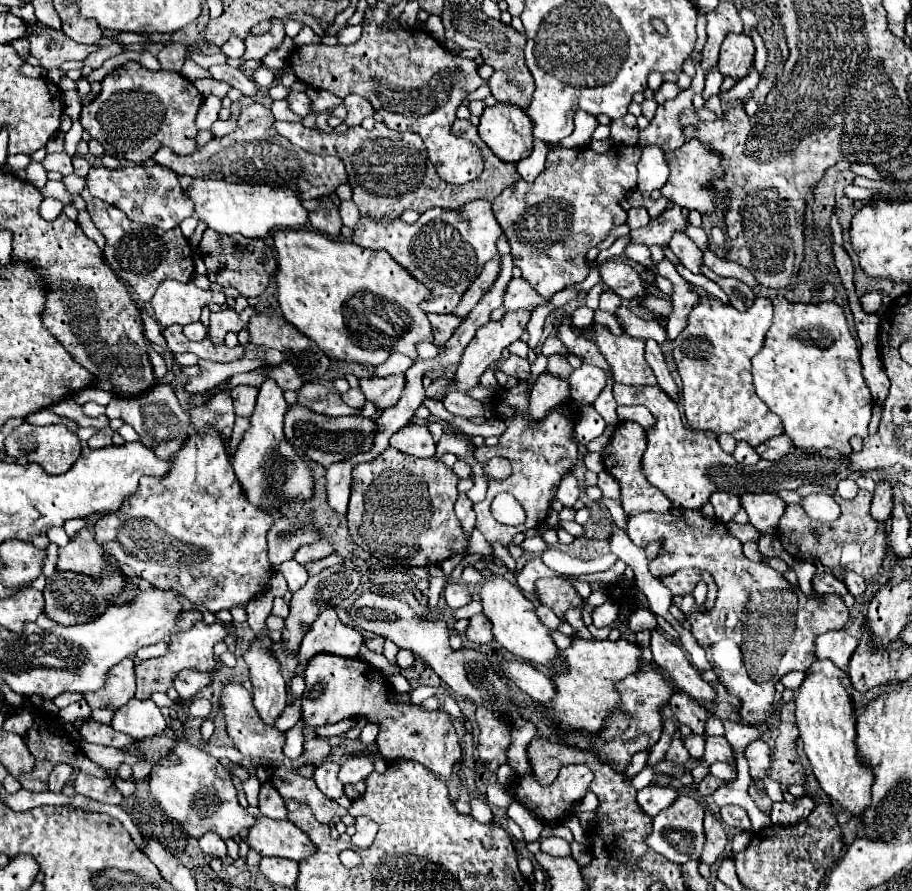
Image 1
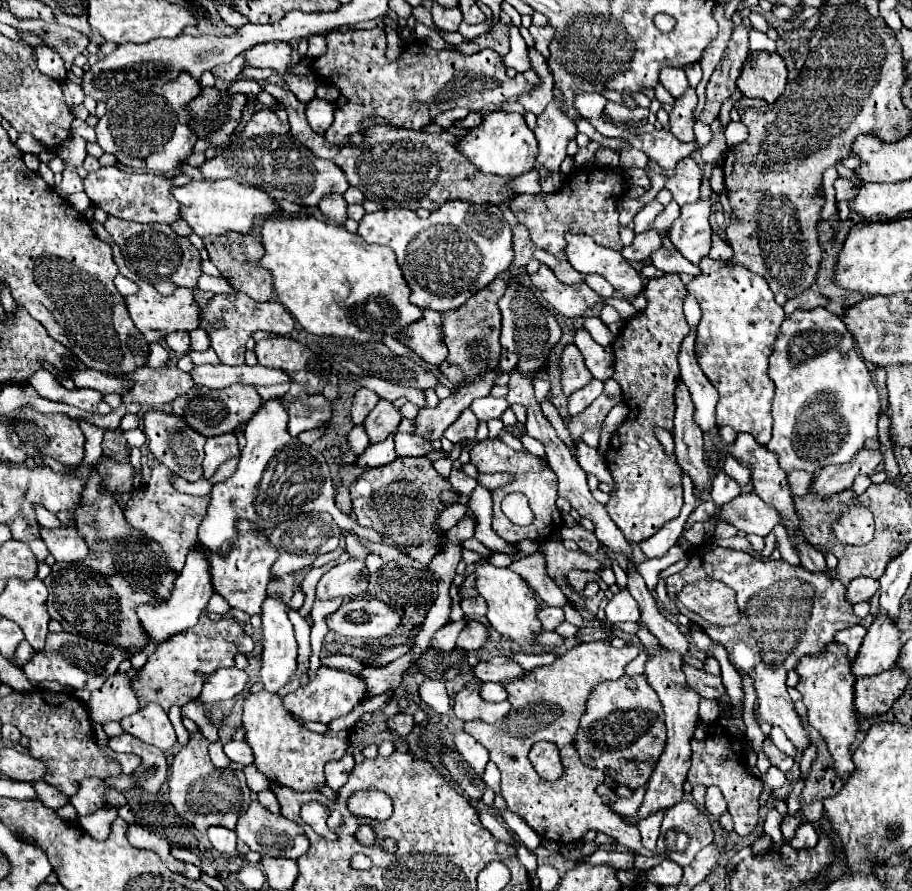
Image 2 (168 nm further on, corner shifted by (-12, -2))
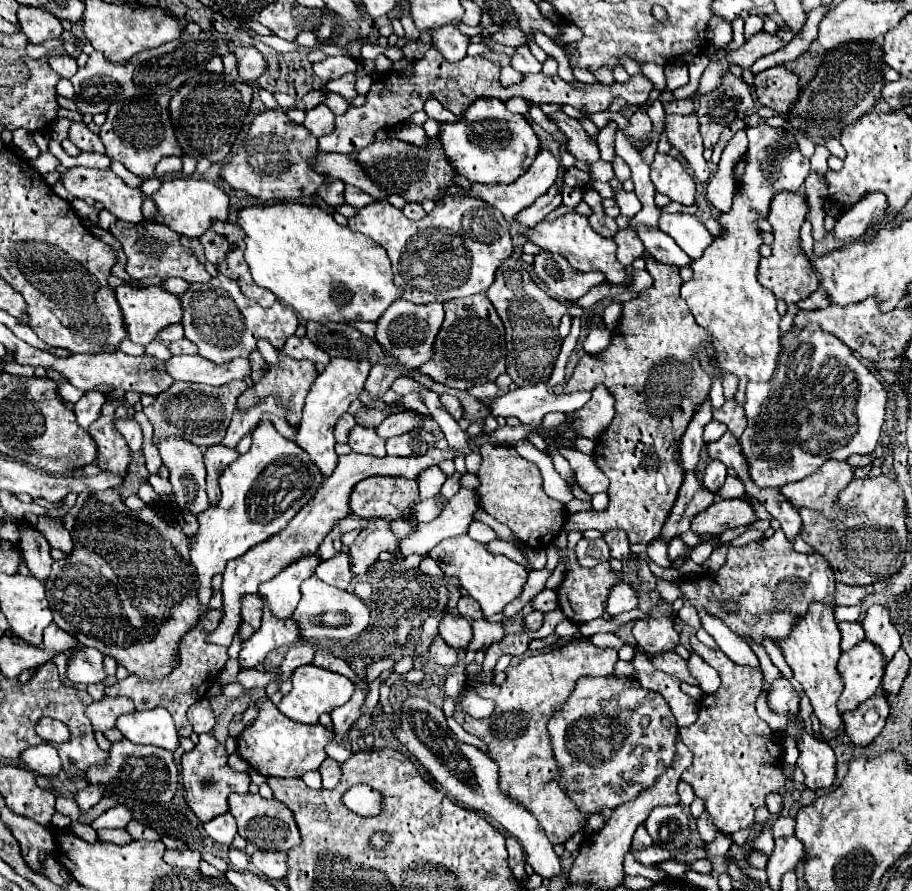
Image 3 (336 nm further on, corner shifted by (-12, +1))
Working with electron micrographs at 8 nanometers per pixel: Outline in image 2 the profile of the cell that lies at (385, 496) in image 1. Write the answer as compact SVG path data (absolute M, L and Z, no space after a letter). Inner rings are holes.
M398 457L388 465L374 467L358 477L356 483L350 485L352 495L352 509L362 527L376 529L390 529L392 533L386 535L390 545L394 543L422 543L422 541L436 541L438 535L432 533L434 519L444 511L444 503L440 501L440 493L444 489L452 489L450 481L440 477L432 461L426 457Z

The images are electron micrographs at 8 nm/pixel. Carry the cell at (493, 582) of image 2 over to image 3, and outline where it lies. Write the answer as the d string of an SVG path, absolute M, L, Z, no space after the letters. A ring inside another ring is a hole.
M466 534L442 540L440 544L436 544L432 548L430 556L438 562L438 566L442 568L442 572L446 576L458 578L460 586L472 598L476 598L480 602L484 618L490 618L494 614L502 614L504 608L522 594L522 588L524 588L524 584L528 580L528 570L524 566L508 560L506 556L488 554L488 550L480 542L472 540Z

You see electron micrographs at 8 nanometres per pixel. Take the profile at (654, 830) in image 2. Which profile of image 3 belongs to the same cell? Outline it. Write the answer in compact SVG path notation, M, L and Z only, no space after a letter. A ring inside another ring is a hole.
M638 826L634 838L632 838L632 850L642 850L642 848L648 848L652 846L652 838L650 834L646 832L646 826Z

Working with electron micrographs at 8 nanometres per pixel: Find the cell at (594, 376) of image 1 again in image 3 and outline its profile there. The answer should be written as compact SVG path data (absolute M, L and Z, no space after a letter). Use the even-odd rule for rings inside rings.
M534 384L496 396L484 402L484 406L490 410L490 416L502 416L502 418L516 416L520 418L520 422L534 422L534 426L538 426L542 424L546 412L572 414L582 406L586 406L588 400L590 392L586 390L554 396L546 390L546 384Z

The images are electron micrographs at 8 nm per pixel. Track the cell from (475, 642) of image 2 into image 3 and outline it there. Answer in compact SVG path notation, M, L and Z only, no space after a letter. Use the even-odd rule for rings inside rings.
M446 612L444 620L438 626L438 634L448 646L456 650L464 650L472 638L472 624L464 616L452 616Z

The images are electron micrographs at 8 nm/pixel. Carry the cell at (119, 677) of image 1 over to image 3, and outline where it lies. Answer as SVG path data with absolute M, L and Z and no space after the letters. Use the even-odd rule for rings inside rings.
M102 696L86 708L94 730L100 732L110 730L116 724L116 718L126 712L134 712L134 702L124 696Z

